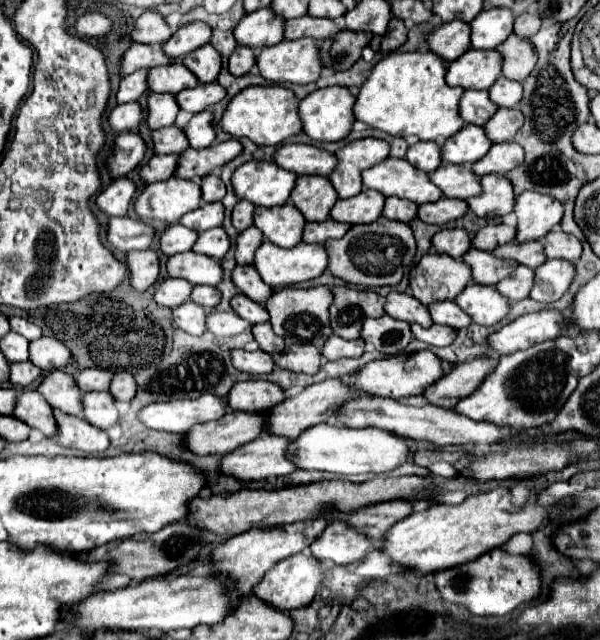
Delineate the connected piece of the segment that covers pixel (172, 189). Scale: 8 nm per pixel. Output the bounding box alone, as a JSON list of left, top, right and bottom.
[135,176,201,224]

